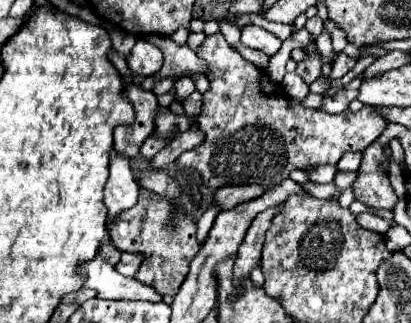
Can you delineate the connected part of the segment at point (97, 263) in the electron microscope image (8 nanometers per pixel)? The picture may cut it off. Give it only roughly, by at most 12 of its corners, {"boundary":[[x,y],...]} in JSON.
{"boundary":[[100,253],[78,265],[102,299],[162,301]]}

